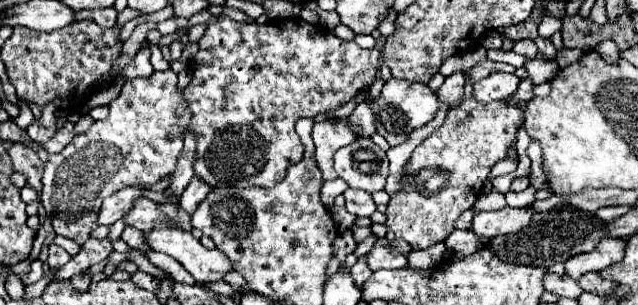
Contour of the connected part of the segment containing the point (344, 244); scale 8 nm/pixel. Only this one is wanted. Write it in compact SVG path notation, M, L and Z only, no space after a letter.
M345 230L345 232L341 232L341 234L335 238L335 256L337 256L337 260L340 262L339 271L347 274L350 273L350 269L347 268L344 260L345 256L351 254L355 248L357 248L357 244L355 244L355 240L353 240L353 236L351 236L351 230Z

